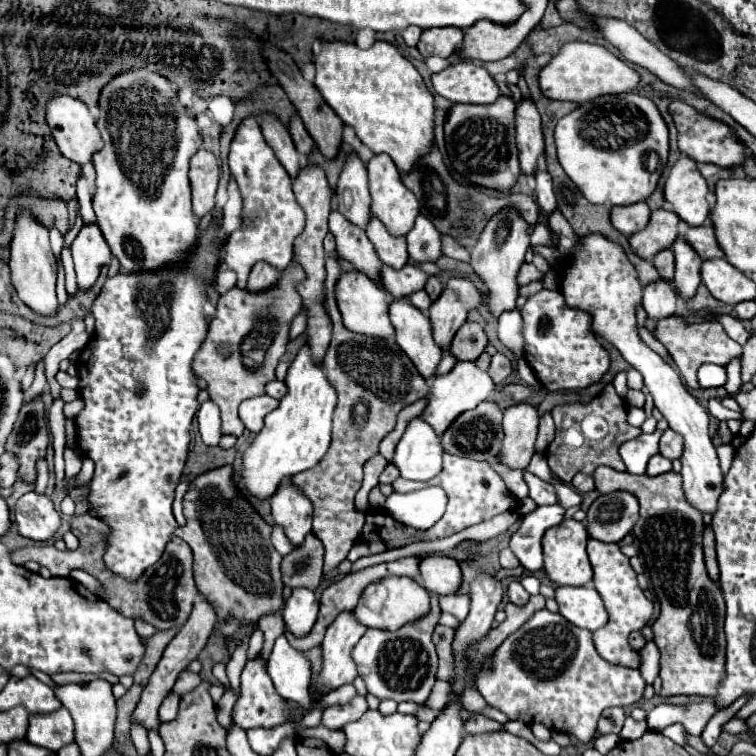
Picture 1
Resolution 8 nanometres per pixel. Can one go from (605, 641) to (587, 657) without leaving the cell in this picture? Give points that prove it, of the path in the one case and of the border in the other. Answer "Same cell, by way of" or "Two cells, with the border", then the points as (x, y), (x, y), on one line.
Two cells, with the border (592, 632), (596, 651), (602, 659), (605, 659), (612, 665), (639, 669)

